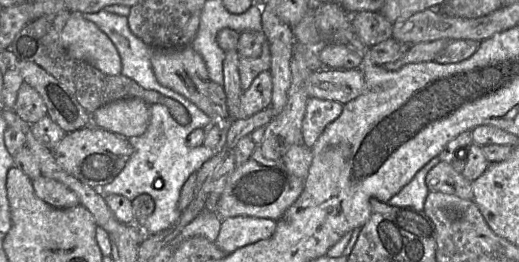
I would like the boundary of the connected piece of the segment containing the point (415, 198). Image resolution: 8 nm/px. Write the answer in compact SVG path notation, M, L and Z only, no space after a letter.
M439 157L430 160L400 192L388 201L388 204L423 211L425 200L430 192L425 182L426 175L438 163Z

